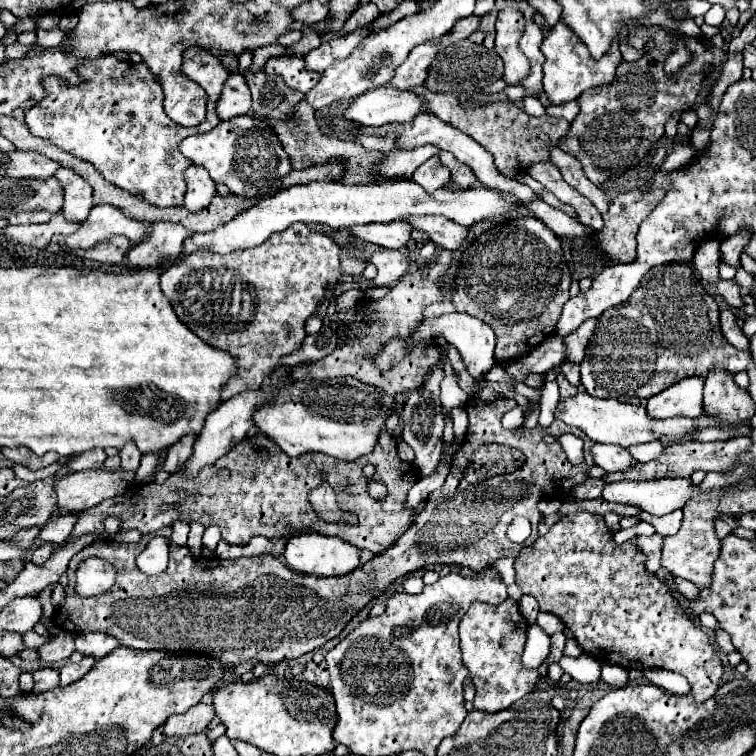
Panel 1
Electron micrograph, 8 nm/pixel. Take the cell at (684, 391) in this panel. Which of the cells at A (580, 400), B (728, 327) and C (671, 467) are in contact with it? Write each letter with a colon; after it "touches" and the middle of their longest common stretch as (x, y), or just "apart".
A: touches (667, 417)
B: apart
C: apart

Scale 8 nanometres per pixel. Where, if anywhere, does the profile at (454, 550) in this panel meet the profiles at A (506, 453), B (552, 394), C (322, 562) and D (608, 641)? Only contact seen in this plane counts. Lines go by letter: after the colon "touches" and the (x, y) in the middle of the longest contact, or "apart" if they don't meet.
A: touches (494, 475)
B: touches (548, 426)
C: touches (317, 575)
D: touches (525, 547)

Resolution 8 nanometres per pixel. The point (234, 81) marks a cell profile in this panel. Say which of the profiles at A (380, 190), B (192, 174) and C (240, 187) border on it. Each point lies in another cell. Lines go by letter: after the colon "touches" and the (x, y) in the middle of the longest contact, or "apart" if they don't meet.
A: apart
B: apart
C: touches (229, 119)

